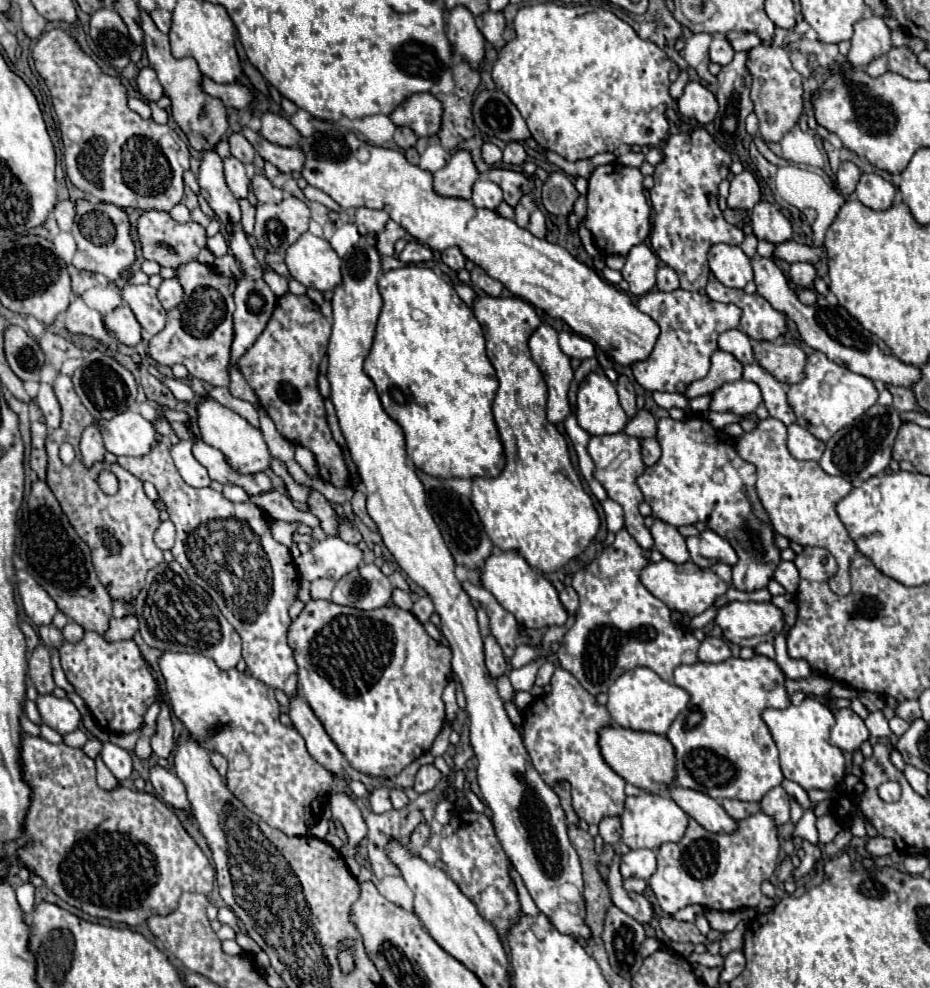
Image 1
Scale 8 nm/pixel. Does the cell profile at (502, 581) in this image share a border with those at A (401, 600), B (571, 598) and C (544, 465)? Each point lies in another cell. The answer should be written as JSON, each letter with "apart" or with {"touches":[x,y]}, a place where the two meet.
{"A":"apart","B":{"touches":[561,603]},"C":{"touches":[526,561]}}

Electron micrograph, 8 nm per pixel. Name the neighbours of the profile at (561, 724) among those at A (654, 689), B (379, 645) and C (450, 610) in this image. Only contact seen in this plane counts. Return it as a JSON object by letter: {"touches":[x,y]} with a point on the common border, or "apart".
{"A":{"touches":[609,714]},"B":"apart","C":{"touches":[532,762]}}

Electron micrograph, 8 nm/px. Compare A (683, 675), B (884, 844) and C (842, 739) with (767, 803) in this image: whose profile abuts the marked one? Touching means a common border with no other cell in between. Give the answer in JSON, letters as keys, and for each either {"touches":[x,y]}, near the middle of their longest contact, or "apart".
{"A":{"touches":[769,791]},"B":"apart","C":"apart"}

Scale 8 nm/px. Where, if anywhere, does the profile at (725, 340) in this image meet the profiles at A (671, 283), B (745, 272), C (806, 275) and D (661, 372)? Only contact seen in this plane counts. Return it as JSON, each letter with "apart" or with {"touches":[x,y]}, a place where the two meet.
{"A":"apart","B":"apart","C":"apart","D":{"touches":[722,333]}}

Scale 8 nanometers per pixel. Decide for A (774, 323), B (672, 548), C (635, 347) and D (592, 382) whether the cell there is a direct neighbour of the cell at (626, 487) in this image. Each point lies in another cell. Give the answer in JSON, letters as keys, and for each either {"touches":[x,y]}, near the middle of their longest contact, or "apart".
{"A":"apart","B":{"touches":[651,536]},"C":"apart","D":{"touches":[606,433]}}

